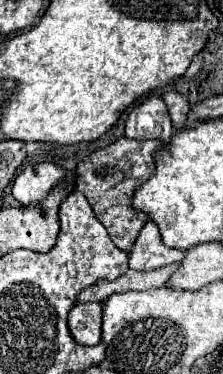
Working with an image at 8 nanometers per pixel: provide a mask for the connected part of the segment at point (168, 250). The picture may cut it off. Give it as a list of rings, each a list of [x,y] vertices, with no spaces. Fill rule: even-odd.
[[[148,221],[138,239],[136,239],[136,245],[132,247],[132,251],[128,253],[128,265],[132,269],[156,269],[156,267],[164,267],[172,261],[180,261],[184,257],[184,251],[180,249],[174,249],[174,247],[168,247],[164,245],[162,241],[162,235],[158,231],[158,225],[154,221]]]

